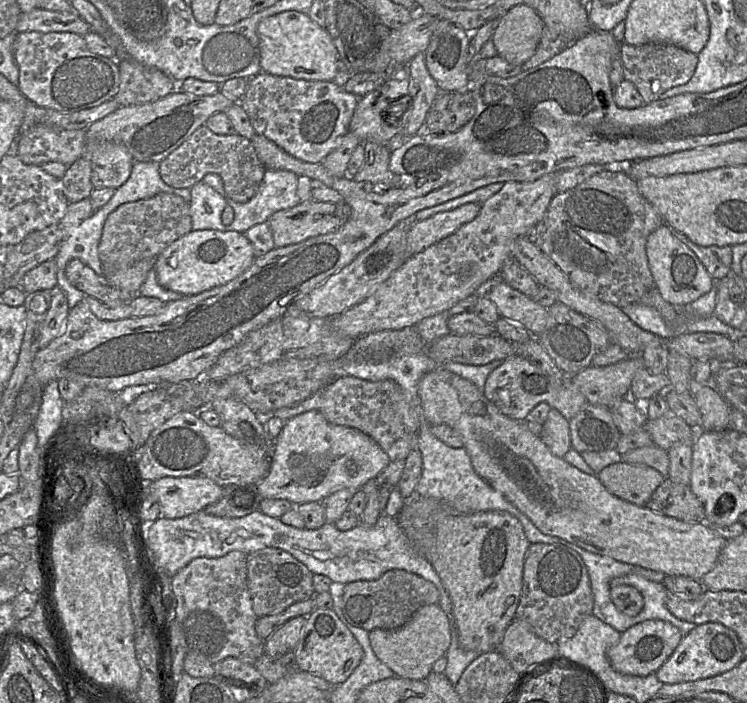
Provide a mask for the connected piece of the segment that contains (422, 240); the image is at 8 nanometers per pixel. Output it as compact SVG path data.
M467 203L453 210L414 221L406 234L406 259L453 234L480 213L481 204Z

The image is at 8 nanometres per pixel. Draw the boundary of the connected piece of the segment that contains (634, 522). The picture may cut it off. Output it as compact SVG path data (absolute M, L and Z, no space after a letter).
M436 367L434 370L425 374L418 384L418 395L422 407L423 415L426 420L435 425L448 425L454 429L463 440L463 447L465 448L471 464L475 472L485 480L492 488L501 493L509 502L511 502L518 510L526 515L531 522L543 534L559 537L565 539L577 546L602 556L608 556L616 561L641 566L643 568L662 572L666 576L687 576L694 580L700 581L701 578L714 567L720 552L724 548L727 540L715 532L707 523L699 522L685 522L673 517L665 516L654 512L646 506L637 506L626 500L623 500L611 494L600 482L596 474L589 475L573 465L566 462L563 458L557 457L551 453L549 448L543 443L539 435L533 434L522 420L515 420L504 415L500 409L491 401L489 401L480 391L476 385L467 379L464 379L456 374L449 372L442 367Z

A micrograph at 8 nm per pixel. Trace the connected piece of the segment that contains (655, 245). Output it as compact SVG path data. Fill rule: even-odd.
M666 223L648 236L646 254L655 287L663 299L673 306L684 307L711 290L714 279L711 278L695 253L672 234Z

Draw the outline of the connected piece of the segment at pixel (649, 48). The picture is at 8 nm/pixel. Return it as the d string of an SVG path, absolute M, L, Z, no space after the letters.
M648 43L643 45L621 44L620 58L624 79L632 82L645 103L658 100L666 90L686 84L693 76L698 56L670 44Z

